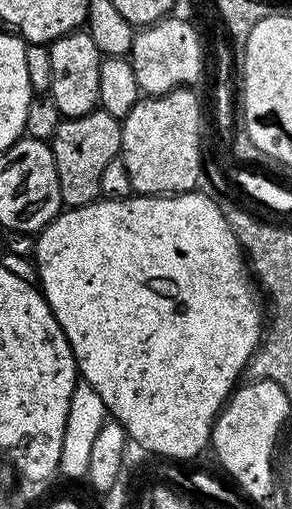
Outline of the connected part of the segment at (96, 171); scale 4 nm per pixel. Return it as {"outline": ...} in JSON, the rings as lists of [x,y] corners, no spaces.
{"outline":[[[99,109],[73,119],[61,118],[50,141],[54,165],[58,165],[58,185],[62,189],[64,207],[90,205],[100,199],[102,172],[110,161],[117,159],[122,145],[121,120]]]}

